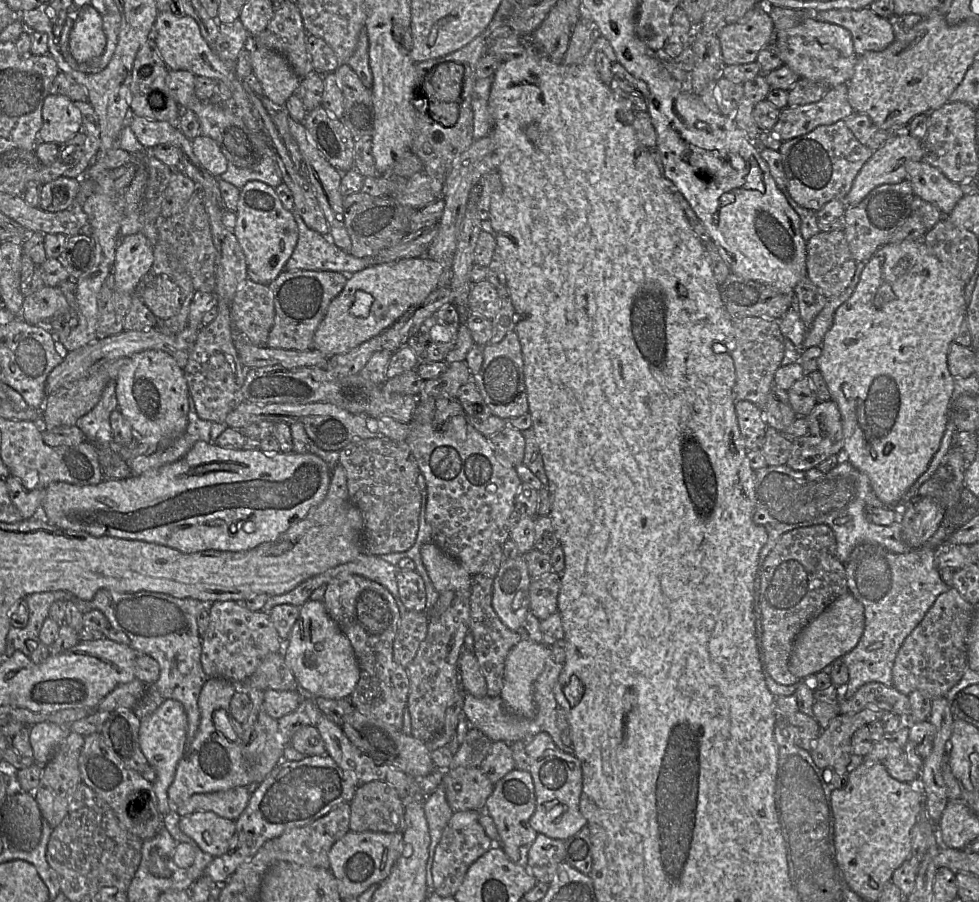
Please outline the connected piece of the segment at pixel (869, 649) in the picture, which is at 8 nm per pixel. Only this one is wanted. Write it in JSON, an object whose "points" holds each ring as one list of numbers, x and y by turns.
{"points":[[943,518,943,522,935,534,919,549,913,549,906,553,894,553,877,543,863,543,852,550,844,563,848,592,851,592,864,606,865,627,857,645,842,658,834,660,833,666,829,665,823,669,830,674,834,666,843,662,849,670,847,684,844,688,838,688,838,701,852,697,861,686,869,682,880,682,887,687,893,687,892,668,902,643,922,621,936,598,952,588,940,576,936,565,935,549,946,543,950,534,955,530,951,525,945,525]]}

